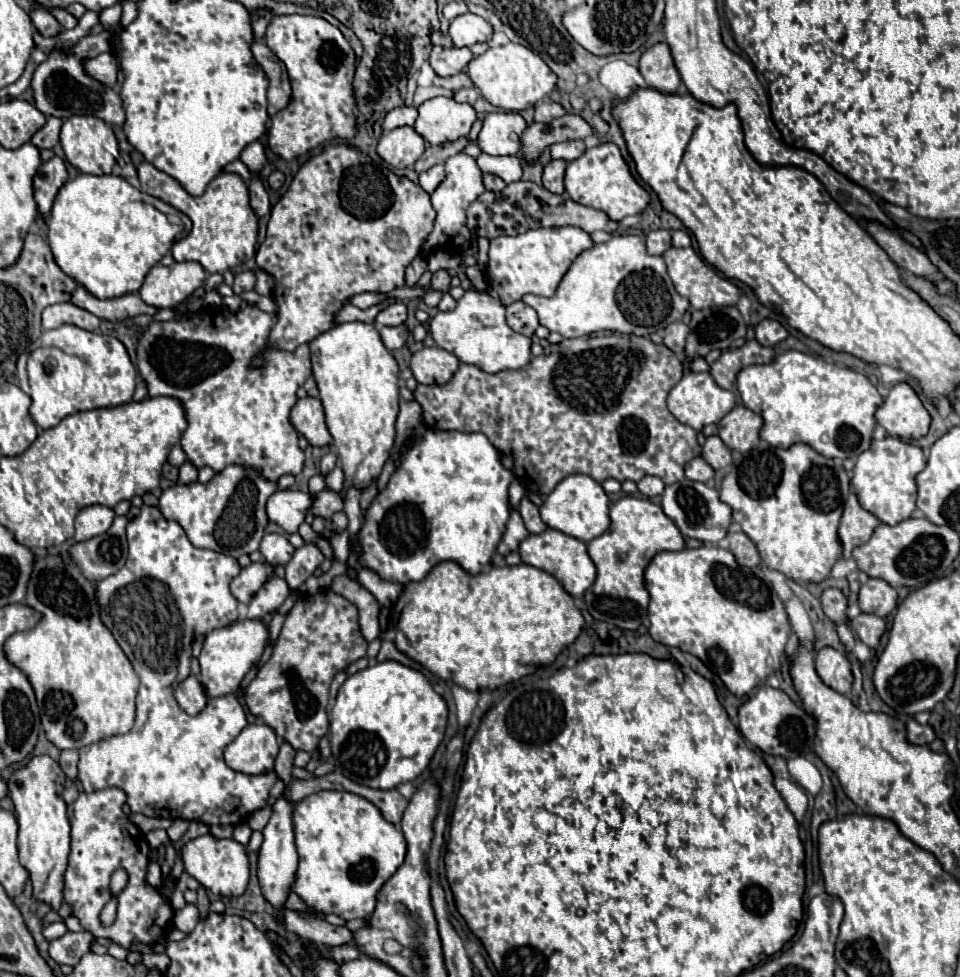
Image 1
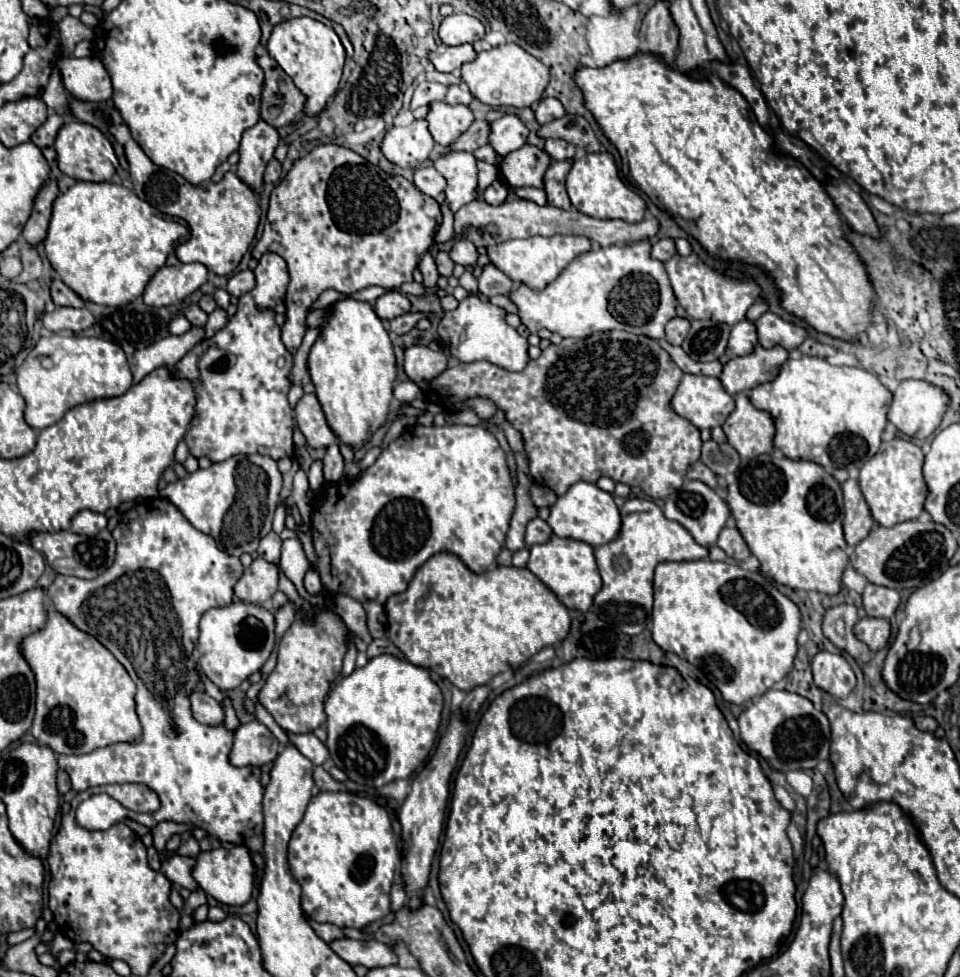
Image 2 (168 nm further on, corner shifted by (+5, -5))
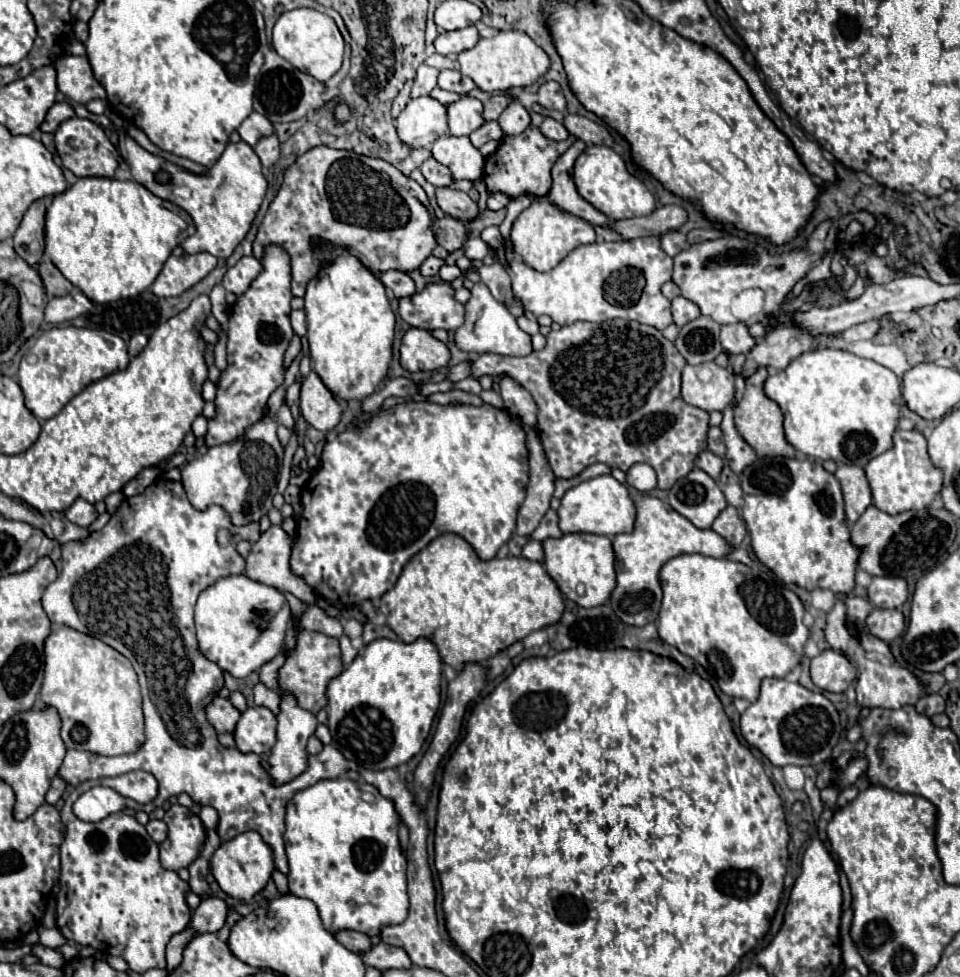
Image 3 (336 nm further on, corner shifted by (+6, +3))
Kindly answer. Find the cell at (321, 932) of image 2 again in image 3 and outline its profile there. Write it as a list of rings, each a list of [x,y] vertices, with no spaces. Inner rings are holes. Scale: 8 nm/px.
[[[341,931],[341,933],[337,933],[337,935],[335,935],[335,939],[337,939],[341,945],[345,945],[349,951],[357,953],[357,955],[363,955],[363,953],[367,953],[367,951],[373,947],[371,939],[369,939],[369,937],[365,937],[363,933]]]

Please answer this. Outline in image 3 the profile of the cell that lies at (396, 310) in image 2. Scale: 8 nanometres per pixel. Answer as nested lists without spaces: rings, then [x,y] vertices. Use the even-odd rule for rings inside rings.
[[[395,269],[395,271],[387,271],[383,277],[381,277],[381,281],[383,281],[383,285],[385,287],[389,287],[389,289],[393,289],[393,293],[395,293],[395,297],[409,297],[409,293],[415,293],[415,281],[409,277],[409,273],[405,273],[405,271],[399,271],[399,269]]]

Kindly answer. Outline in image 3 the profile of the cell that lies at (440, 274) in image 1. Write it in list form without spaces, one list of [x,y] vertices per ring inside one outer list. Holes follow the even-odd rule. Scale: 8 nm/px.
[[[443,217],[433,223],[433,233],[439,245],[443,245],[447,251],[457,251],[463,245],[465,239],[465,225],[461,219],[455,217]]]

